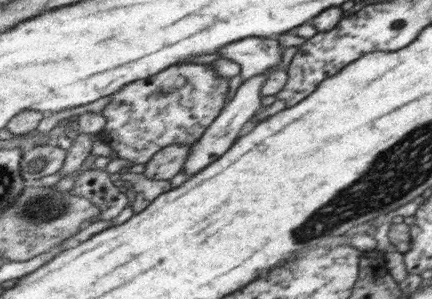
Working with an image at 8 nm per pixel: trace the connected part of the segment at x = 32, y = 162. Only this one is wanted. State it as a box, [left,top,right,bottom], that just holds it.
[21,143,67,183]

